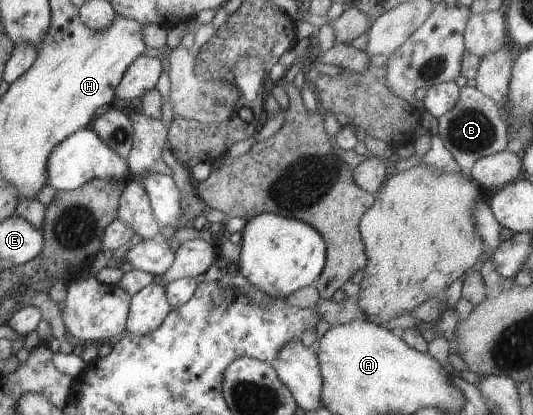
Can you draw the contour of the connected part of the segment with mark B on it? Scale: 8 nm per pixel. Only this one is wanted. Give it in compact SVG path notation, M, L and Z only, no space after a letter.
M460 87L457 103L447 113L438 117L437 121L437 134L443 147L451 153L461 171L469 172L477 159L501 152L507 145L506 125L500 118L497 105L476 87Z

